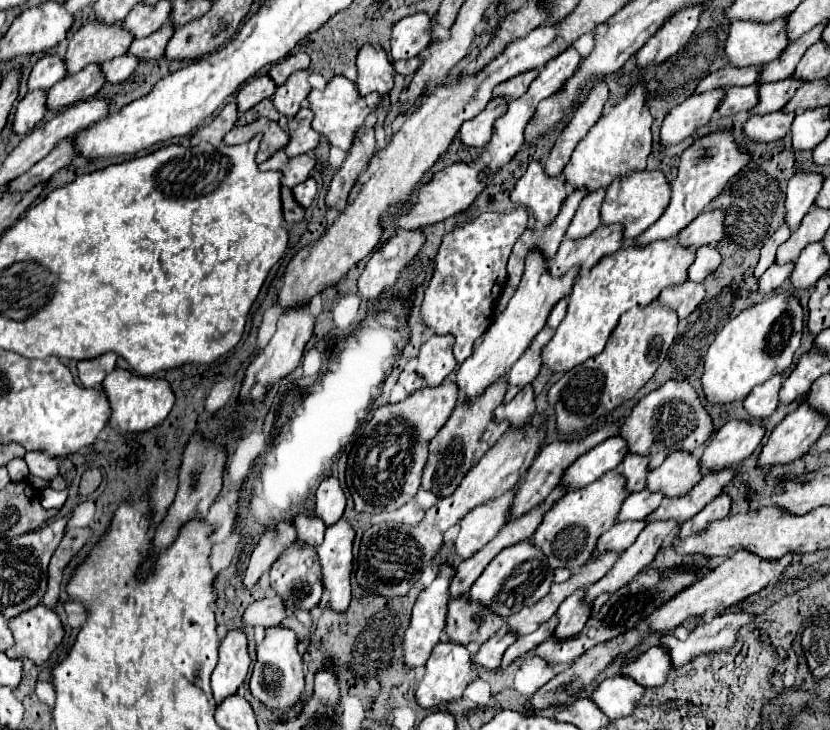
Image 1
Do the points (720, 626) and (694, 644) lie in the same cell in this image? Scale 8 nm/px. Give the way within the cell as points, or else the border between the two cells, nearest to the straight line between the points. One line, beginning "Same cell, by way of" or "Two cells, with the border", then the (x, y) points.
Same cell, by way of (694, 639)

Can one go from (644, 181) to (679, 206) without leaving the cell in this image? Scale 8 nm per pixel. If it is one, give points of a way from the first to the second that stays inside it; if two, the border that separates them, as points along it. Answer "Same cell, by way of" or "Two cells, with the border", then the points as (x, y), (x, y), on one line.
Two cells, with the border (630, 242), (640, 236), (642, 232), (645, 232), (662, 216), (671, 198), (670, 184)

